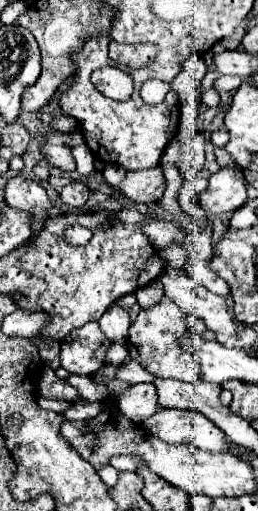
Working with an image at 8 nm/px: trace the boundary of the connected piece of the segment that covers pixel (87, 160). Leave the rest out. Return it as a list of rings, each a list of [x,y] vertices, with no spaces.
[[[86,144],[75,146],[72,154],[76,161],[76,170],[83,176],[89,175],[94,170],[95,156]]]

